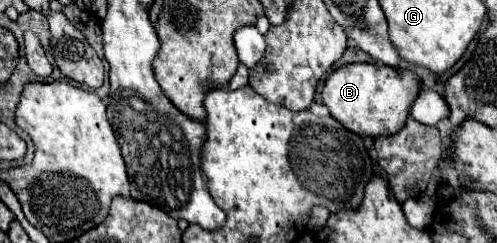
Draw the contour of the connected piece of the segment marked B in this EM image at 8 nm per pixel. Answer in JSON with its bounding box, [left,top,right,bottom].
[321,63,419,137]

